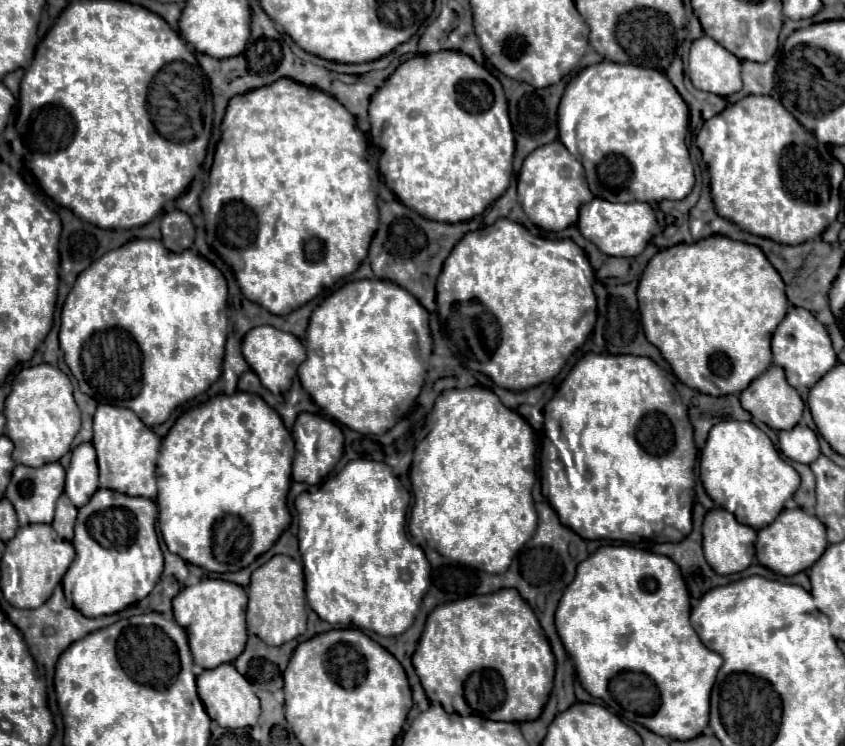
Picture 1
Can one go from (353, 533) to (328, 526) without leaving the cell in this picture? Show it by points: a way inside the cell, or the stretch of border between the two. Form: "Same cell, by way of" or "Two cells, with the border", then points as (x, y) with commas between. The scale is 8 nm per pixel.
Same cell, by way of (328, 522)

